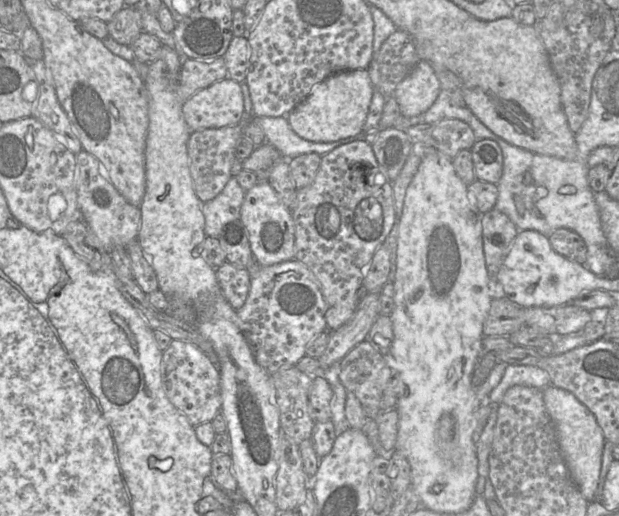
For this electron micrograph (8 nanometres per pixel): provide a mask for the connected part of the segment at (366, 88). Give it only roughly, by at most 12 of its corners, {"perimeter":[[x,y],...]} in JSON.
{"perimeter":[[367,69],[316,84],[287,114],[313,142],[358,134],[373,96]]}

